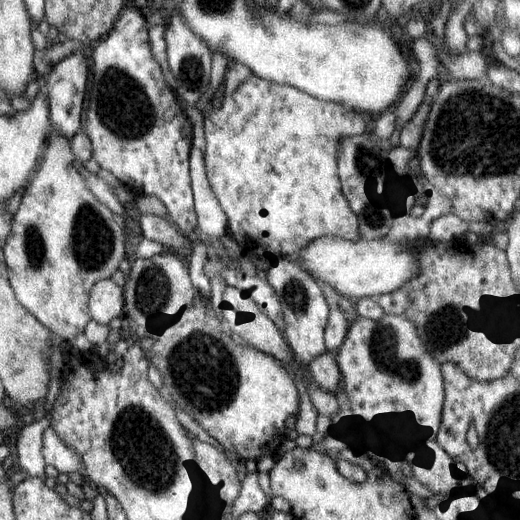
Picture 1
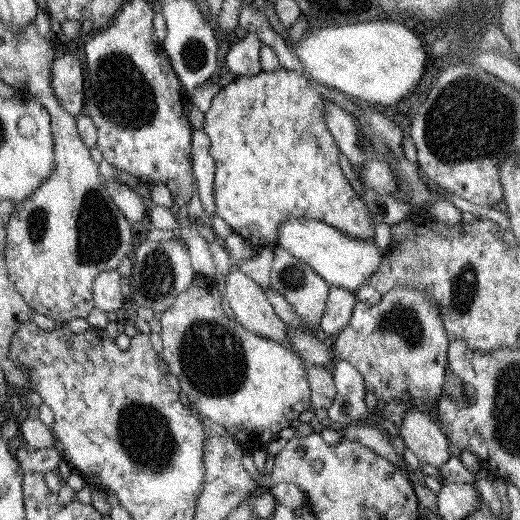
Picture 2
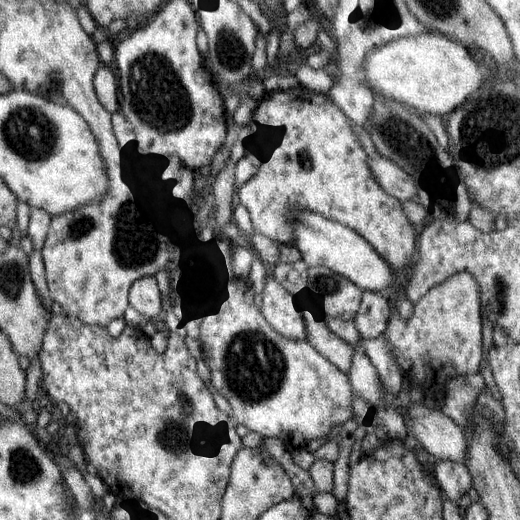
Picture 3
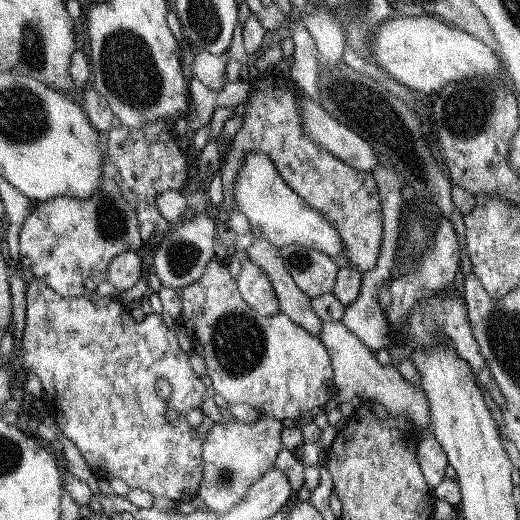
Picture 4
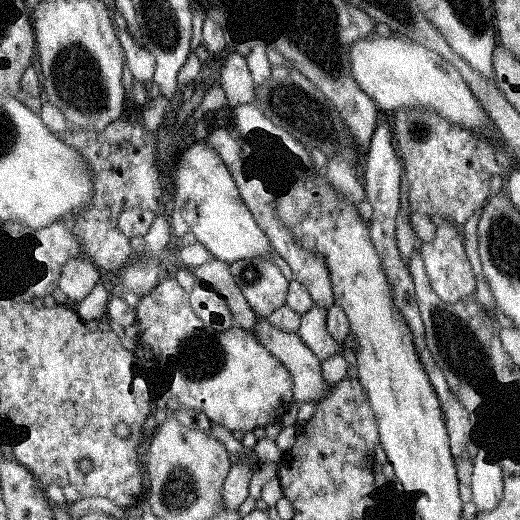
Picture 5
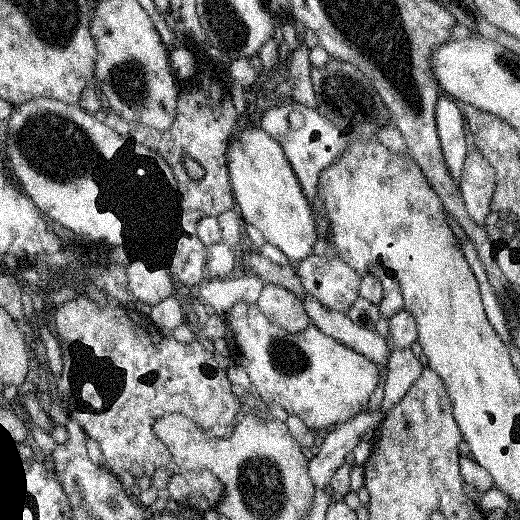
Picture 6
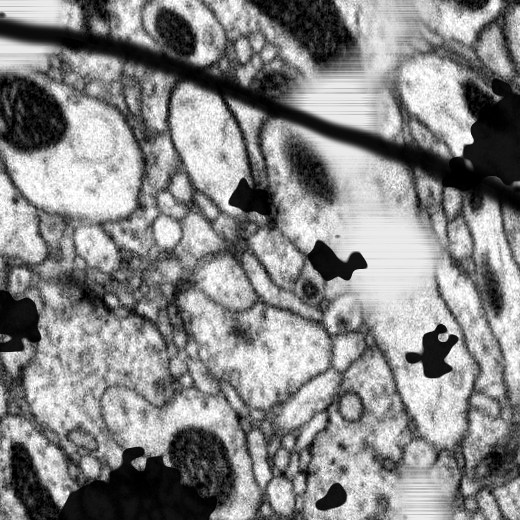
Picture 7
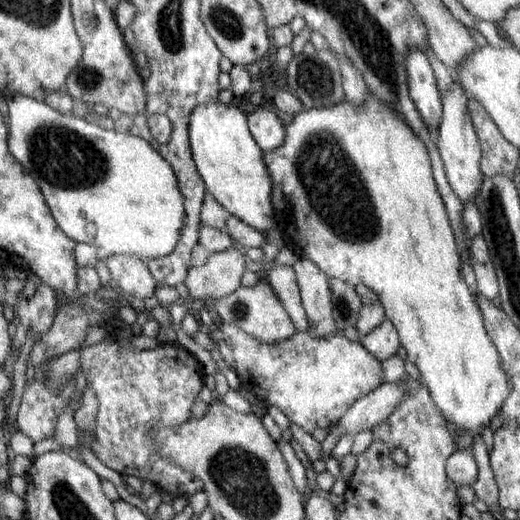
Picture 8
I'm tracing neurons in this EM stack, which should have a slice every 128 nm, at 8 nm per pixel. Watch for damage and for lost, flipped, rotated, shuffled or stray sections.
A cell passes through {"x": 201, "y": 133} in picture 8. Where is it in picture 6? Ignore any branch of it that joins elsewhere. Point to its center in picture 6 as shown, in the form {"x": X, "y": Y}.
{"x": 265, "y": 186}

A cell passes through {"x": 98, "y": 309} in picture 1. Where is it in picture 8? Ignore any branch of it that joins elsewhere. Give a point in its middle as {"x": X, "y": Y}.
{"x": 131, "y": 275}

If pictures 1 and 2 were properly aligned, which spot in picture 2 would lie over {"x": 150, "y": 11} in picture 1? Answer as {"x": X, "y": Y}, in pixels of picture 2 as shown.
{"x": 147, "y": 0}

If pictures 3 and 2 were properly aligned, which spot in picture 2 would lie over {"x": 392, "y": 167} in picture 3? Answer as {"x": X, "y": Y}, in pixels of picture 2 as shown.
{"x": 356, "y": 159}

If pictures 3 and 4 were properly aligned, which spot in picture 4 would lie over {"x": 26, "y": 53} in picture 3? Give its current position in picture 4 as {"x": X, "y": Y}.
{"x": 1, "y": 32}

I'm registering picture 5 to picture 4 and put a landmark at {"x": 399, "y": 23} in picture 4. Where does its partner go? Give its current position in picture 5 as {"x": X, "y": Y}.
{"x": 353, "y": 36}

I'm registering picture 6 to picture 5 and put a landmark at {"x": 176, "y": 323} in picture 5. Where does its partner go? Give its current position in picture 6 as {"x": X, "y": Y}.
{"x": 249, "y": 326}

